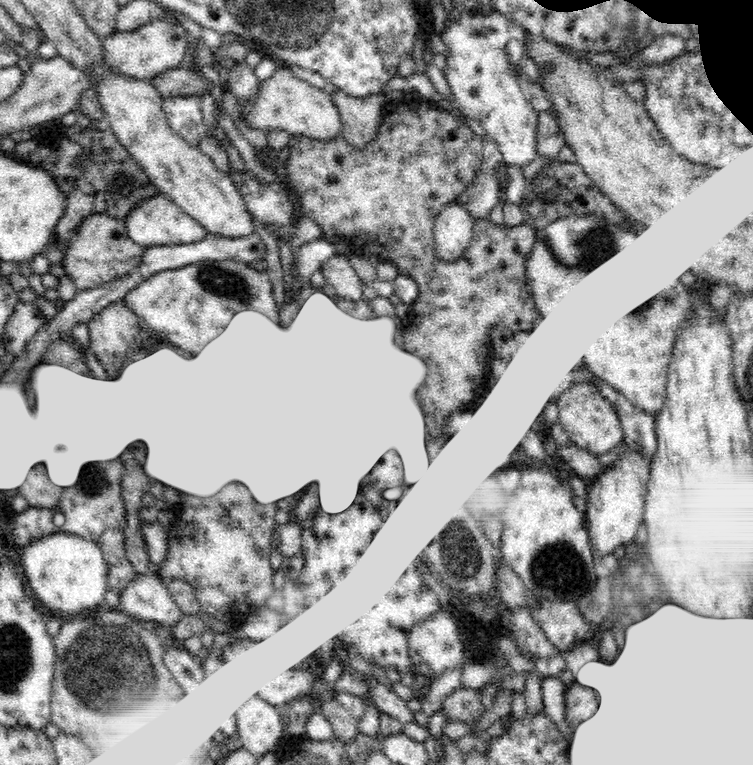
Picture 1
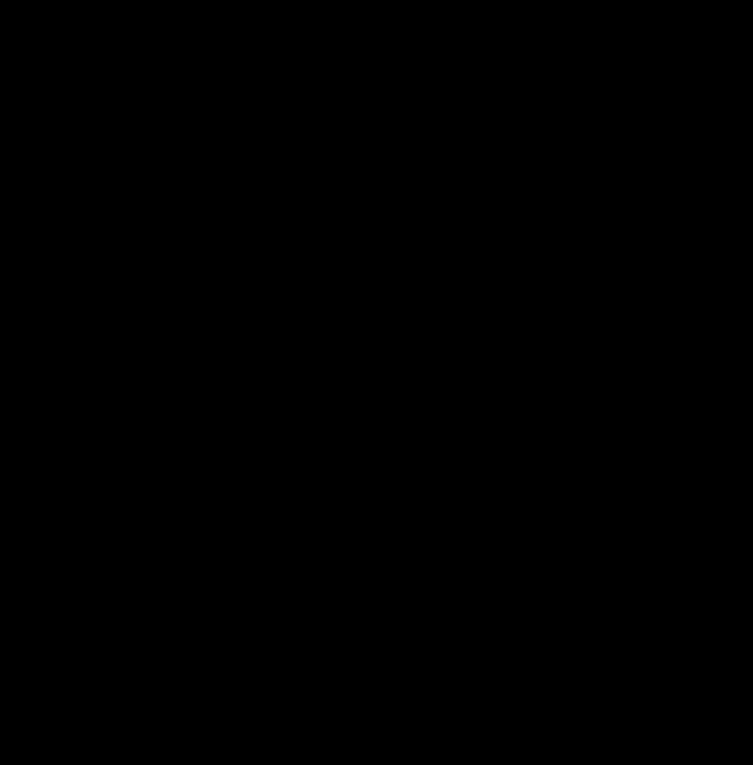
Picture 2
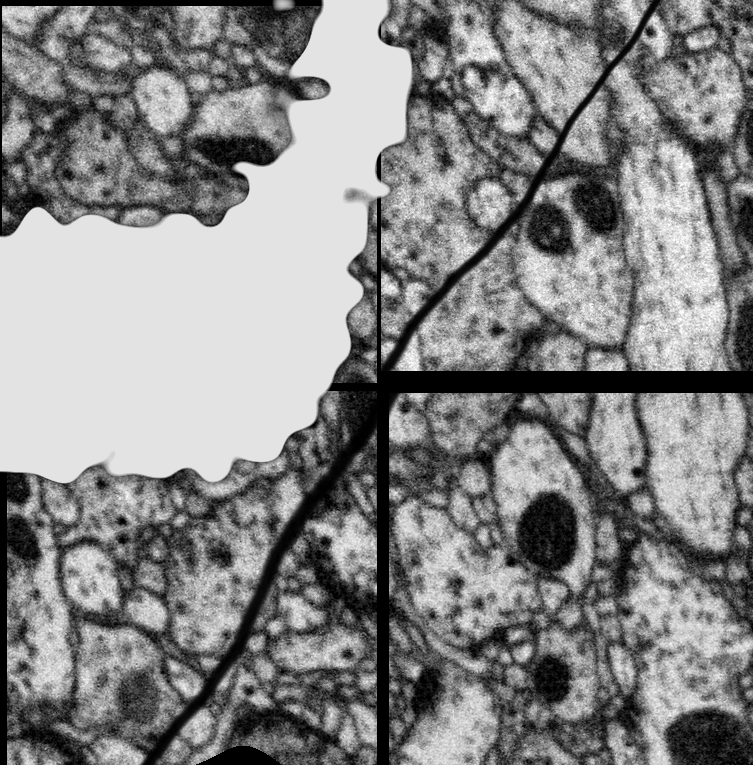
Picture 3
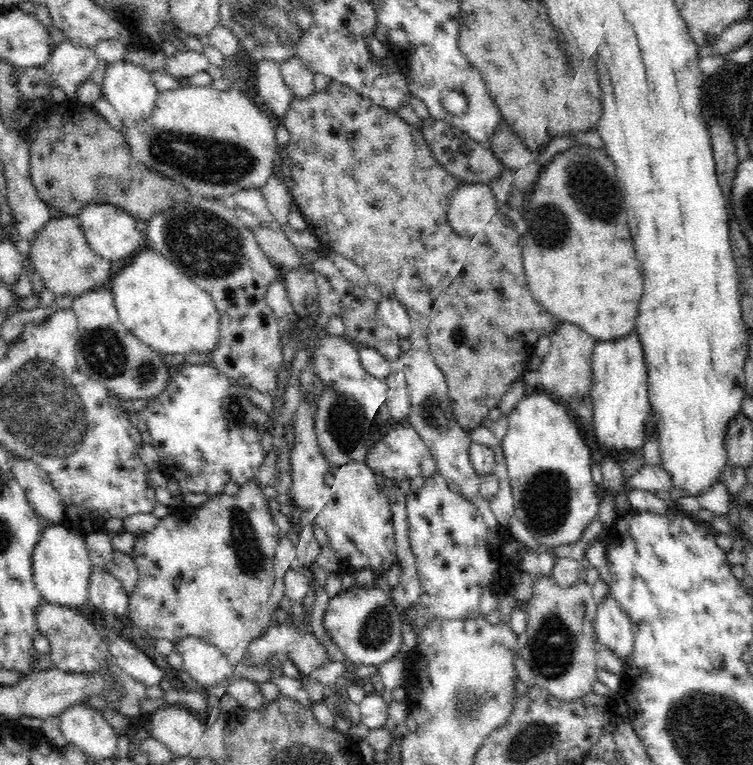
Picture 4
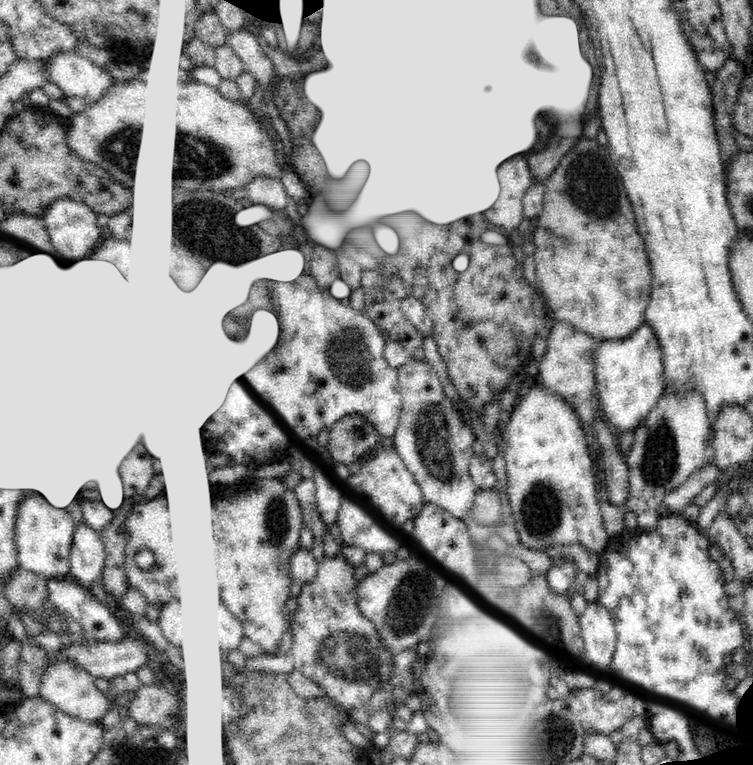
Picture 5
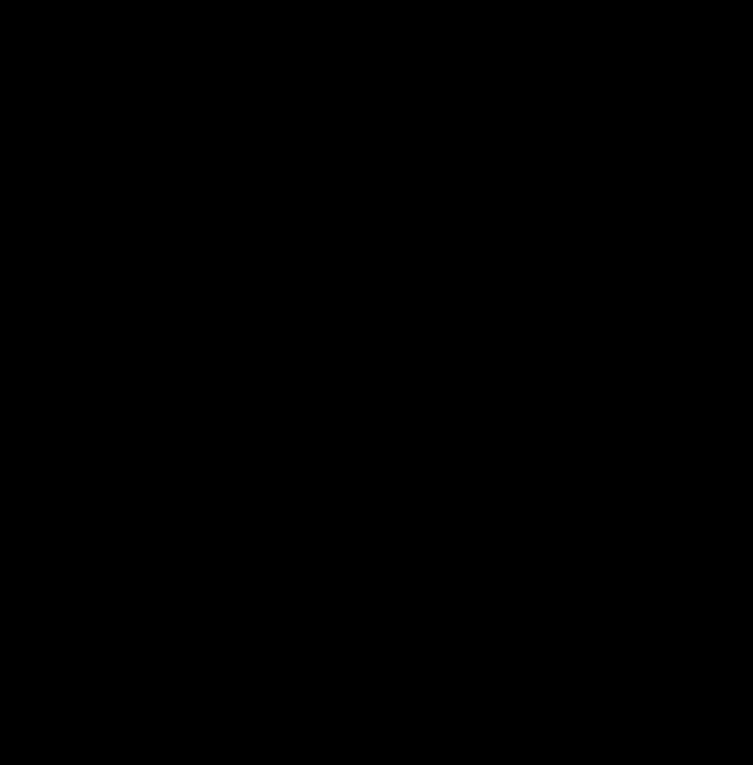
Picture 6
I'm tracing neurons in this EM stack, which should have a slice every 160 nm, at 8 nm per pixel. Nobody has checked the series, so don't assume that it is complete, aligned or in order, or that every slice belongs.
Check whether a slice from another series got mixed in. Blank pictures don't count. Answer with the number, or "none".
none

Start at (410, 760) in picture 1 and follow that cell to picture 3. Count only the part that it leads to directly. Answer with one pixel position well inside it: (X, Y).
(371, 729)

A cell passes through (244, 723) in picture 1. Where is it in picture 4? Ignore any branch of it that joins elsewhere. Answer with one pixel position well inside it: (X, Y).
(203, 662)

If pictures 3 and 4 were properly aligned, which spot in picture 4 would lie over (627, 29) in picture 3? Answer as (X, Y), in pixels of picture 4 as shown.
(622, 24)

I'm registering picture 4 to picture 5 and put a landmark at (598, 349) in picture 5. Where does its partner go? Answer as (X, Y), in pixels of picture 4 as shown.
(589, 333)

